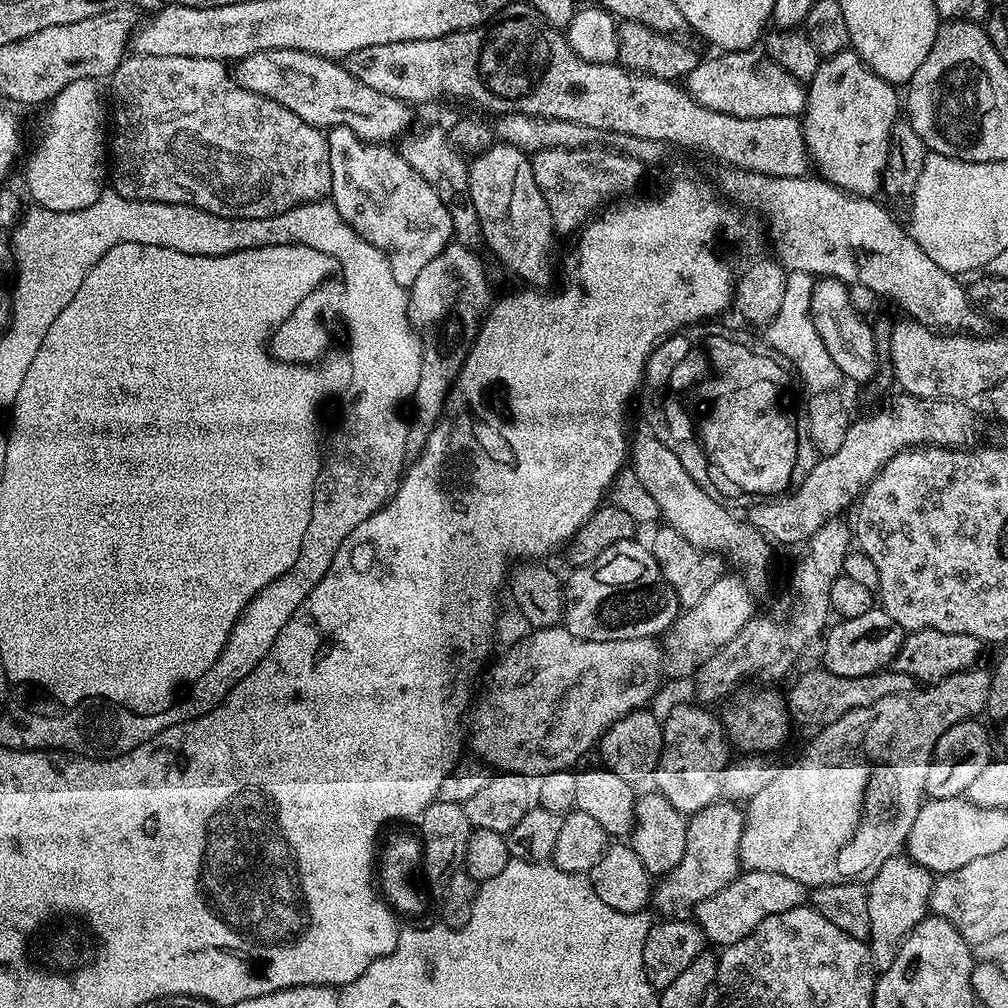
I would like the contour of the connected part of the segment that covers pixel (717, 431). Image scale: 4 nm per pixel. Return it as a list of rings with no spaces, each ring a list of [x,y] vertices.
[[[709,411],[705,416],[698,424],[700,444],[711,467],[717,473],[720,471],[734,487],[756,496],[752,498],[772,498],[793,483],[792,471],[796,468],[800,440],[791,415],[785,420],[740,420],[744,412],[736,412],[736,416],[728,420],[728,412]]]

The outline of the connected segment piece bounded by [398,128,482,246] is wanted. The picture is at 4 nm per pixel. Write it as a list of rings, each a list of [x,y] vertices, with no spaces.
[[[424,128],[421,132],[412,130],[399,141],[398,151],[406,162],[410,162],[410,167],[442,198],[442,206],[450,213],[453,237],[459,243],[469,246],[476,246],[481,243],[480,219],[478,210],[474,210],[474,198],[470,198],[470,178],[468,177],[469,161],[463,153],[460,153],[452,144],[452,137],[447,131],[440,128]]]

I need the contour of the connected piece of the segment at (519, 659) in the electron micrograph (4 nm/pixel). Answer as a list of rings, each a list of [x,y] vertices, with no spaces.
[[[557,626],[553,628],[535,629],[525,640],[520,640],[500,661],[488,680],[488,700],[480,704],[476,712],[476,721],[472,724],[472,740],[470,736],[470,748],[473,748],[481,756],[485,765],[491,766],[500,772],[517,772],[537,778],[546,777],[552,771],[571,769],[578,763],[588,751],[595,749],[600,743],[601,736],[614,722],[631,712],[641,711],[652,700],[652,695],[660,688],[660,668],[662,672],[662,648],[655,639],[638,638],[637,640],[611,640],[610,642],[594,642],[583,640],[574,634],[570,634],[567,628]]]

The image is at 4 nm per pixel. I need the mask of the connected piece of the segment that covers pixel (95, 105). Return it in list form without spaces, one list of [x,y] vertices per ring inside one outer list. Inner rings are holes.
[[[100,80],[70,82],[70,86],[63,88],[43,109],[45,112],[40,120],[40,137],[37,138],[32,153],[29,156],[27,153],[22,160],[24,184],[32,195],[31,203],[35,207],[55,212],[86,210],[86,206],[94,206],[94,202],[98,202],[106,190],[106,121],[110,112],[106,107],[105,89],[103,92],[100,86]]]

